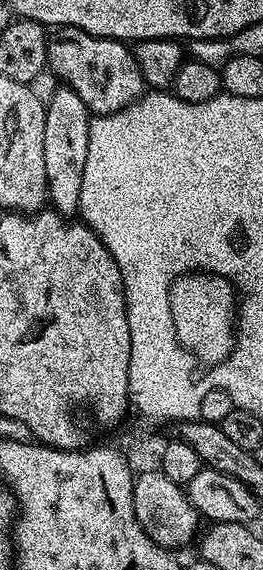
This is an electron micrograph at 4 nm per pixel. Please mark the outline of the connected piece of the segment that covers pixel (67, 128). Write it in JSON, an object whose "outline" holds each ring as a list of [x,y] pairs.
{"outline":[[[67,85],[47,96],[44,108],[42,154],[46,160],[46,185],[51,210],[65,217],[79,212],[82,197],[82,173],[86,169],[86,149],[90,145],[90,112],[88,107]]]}

